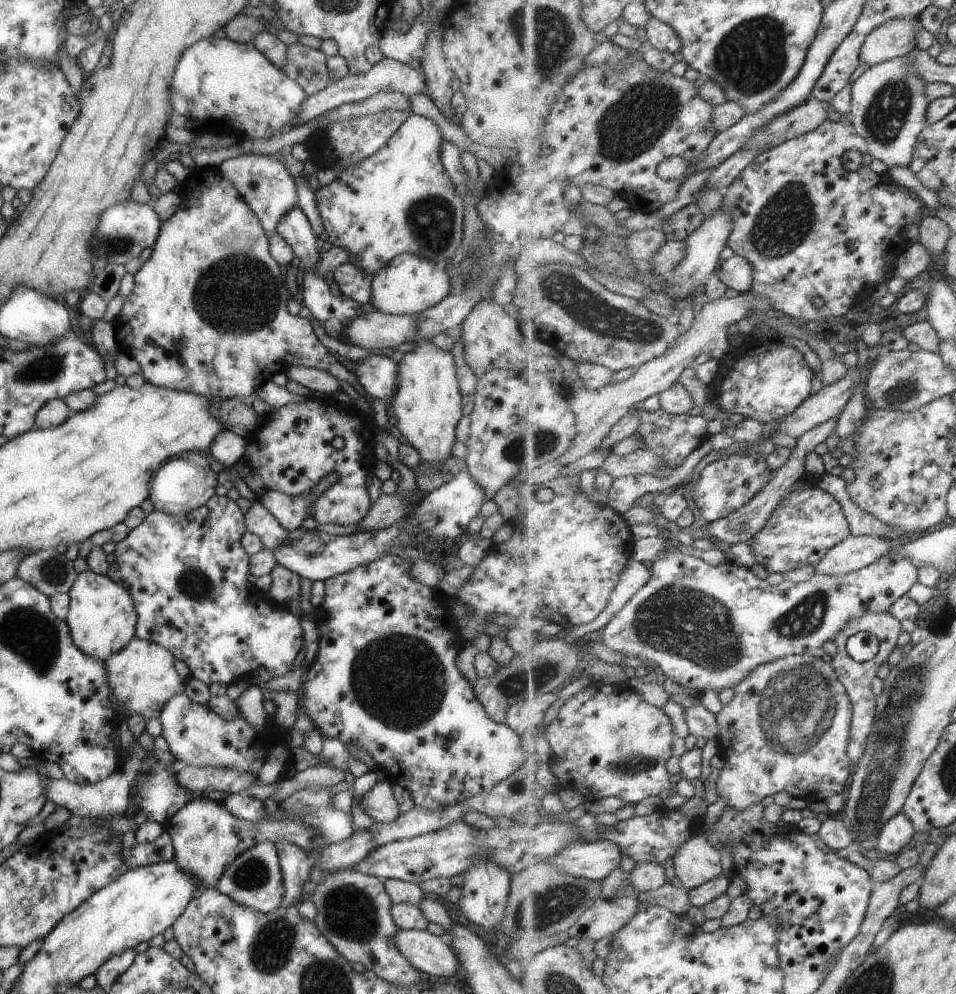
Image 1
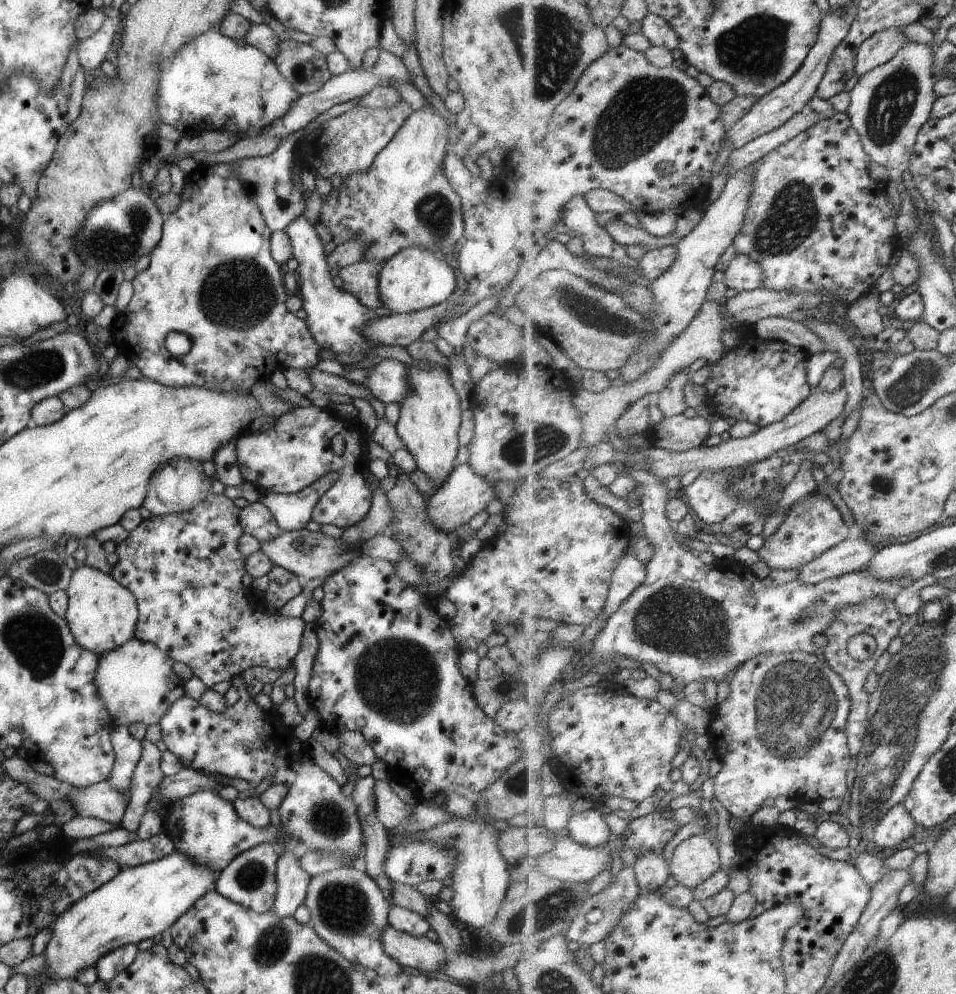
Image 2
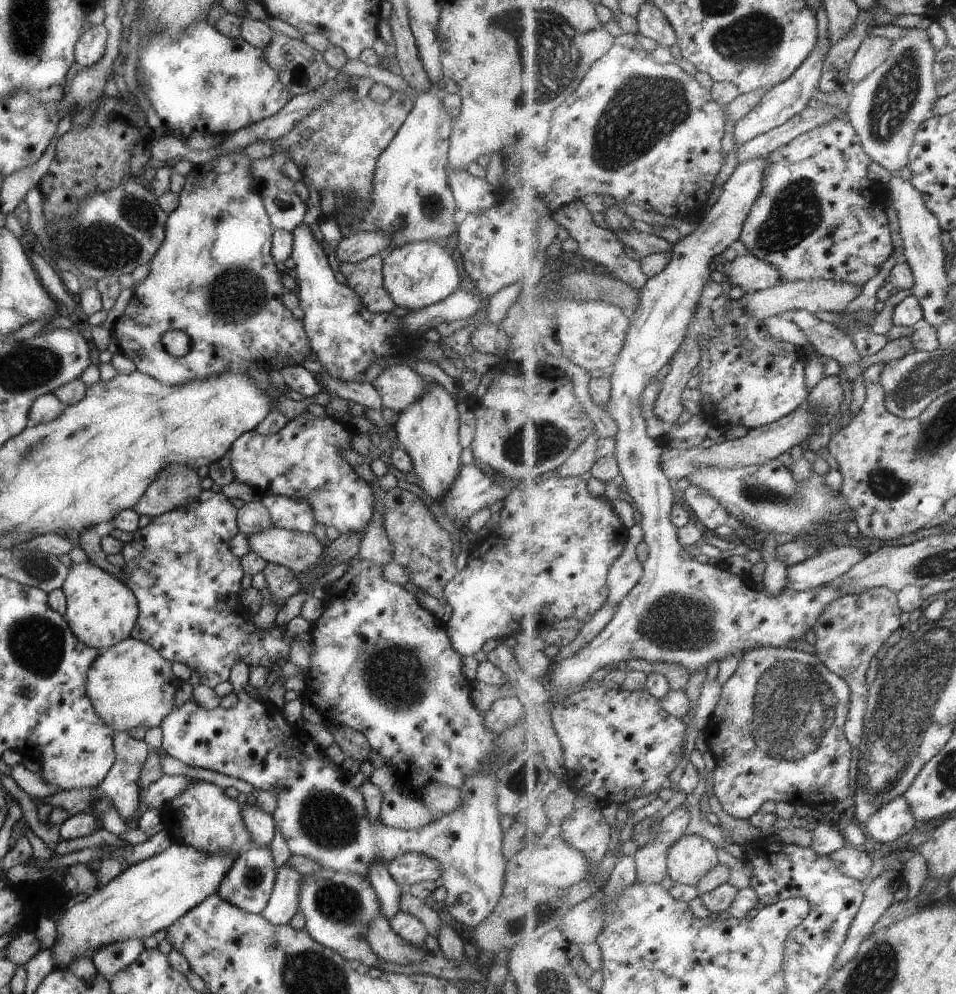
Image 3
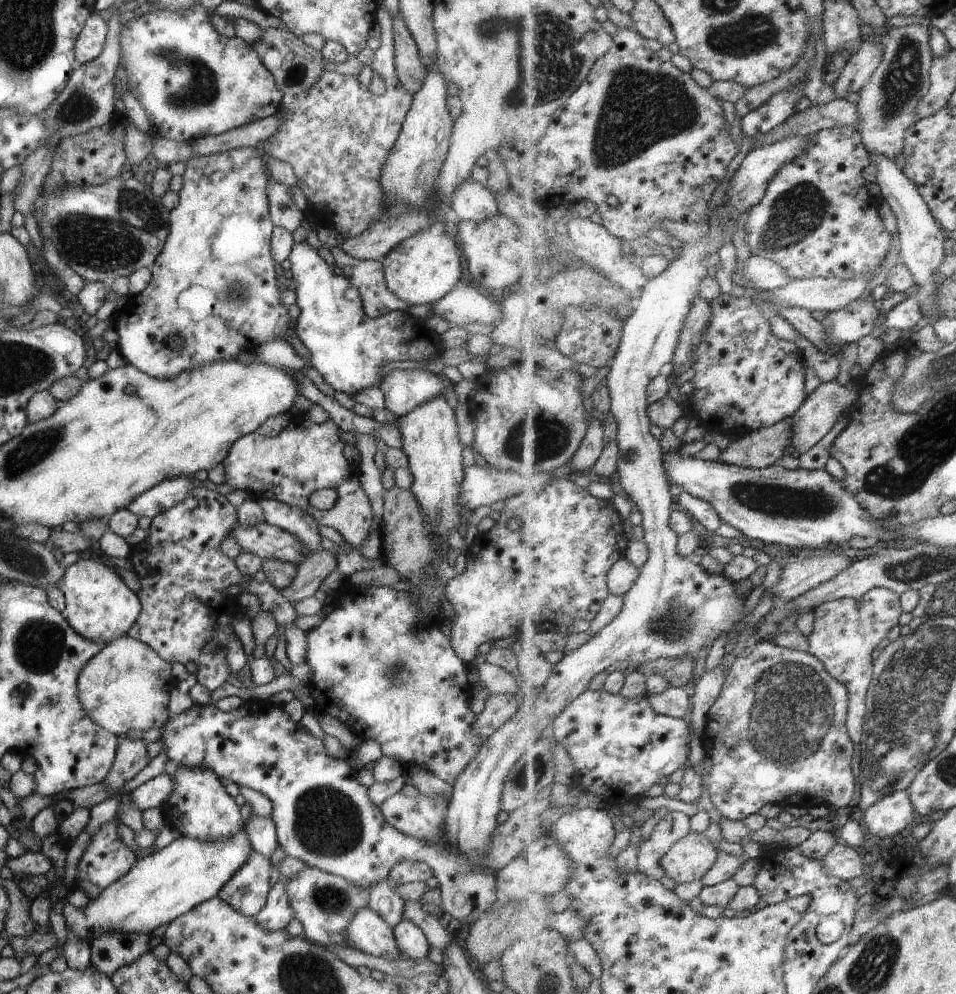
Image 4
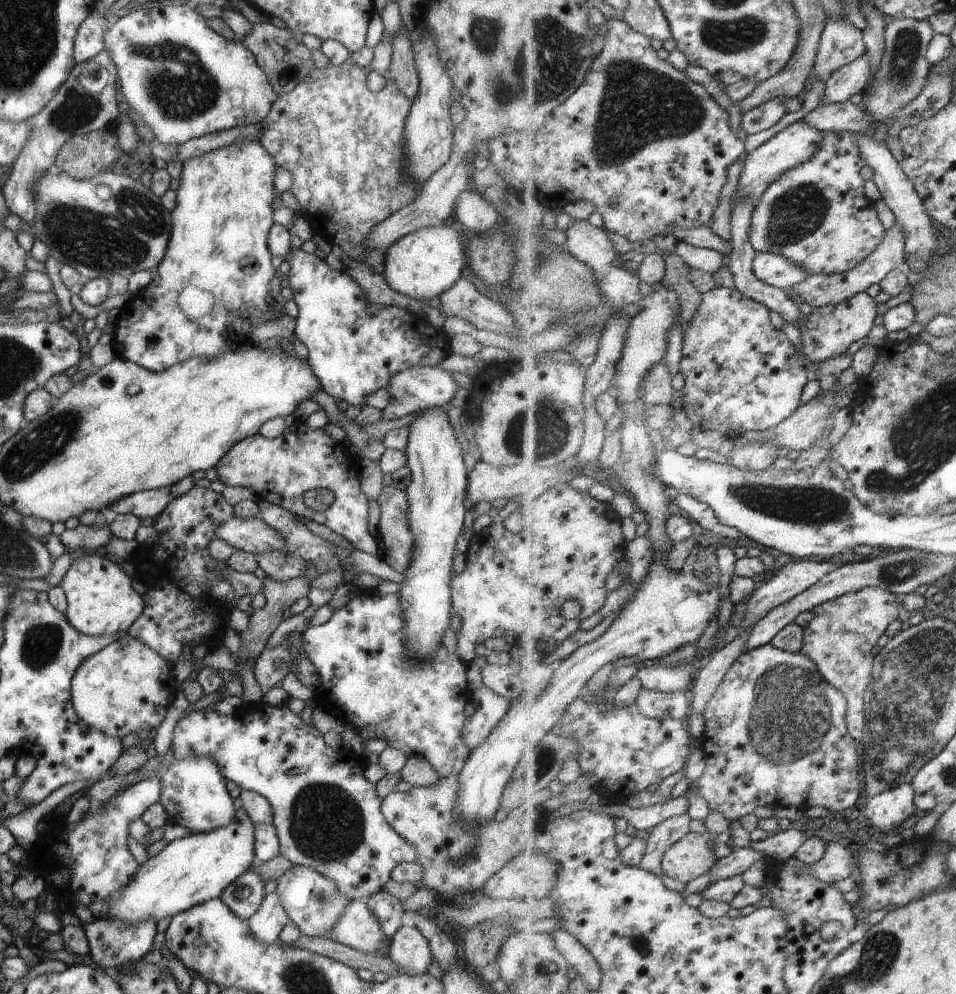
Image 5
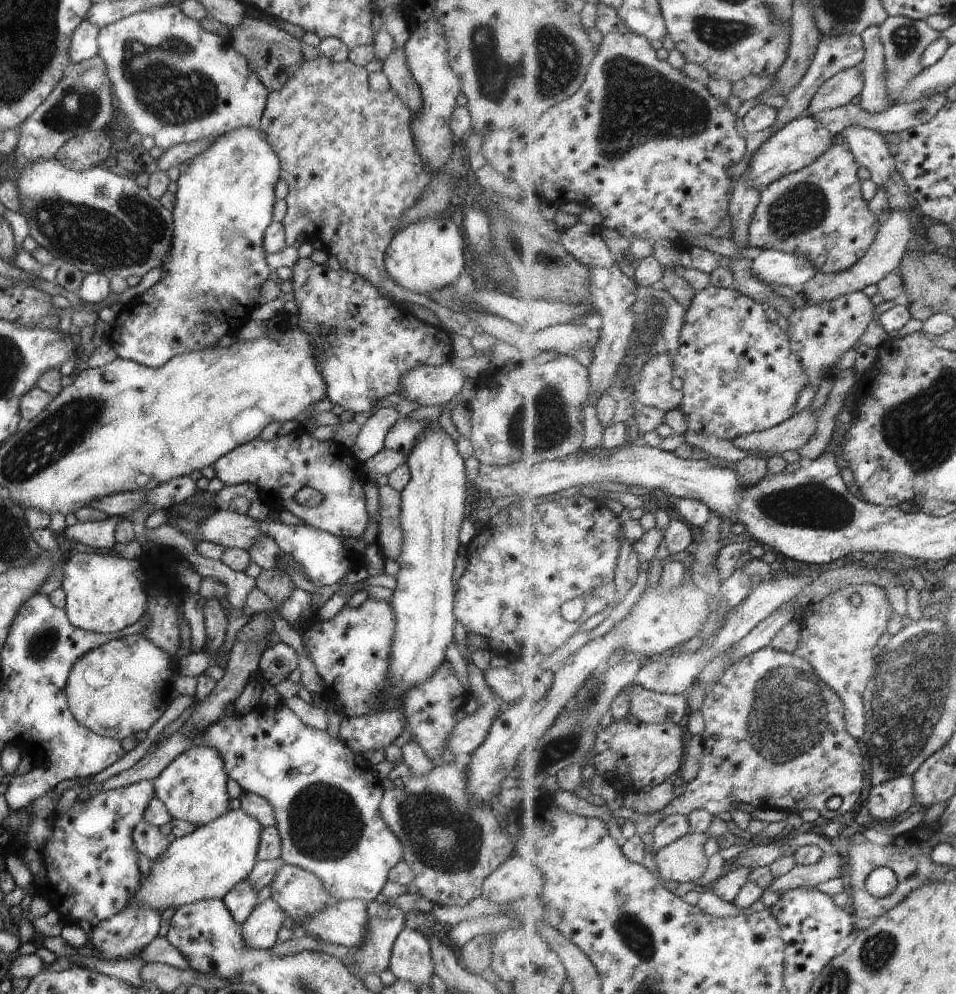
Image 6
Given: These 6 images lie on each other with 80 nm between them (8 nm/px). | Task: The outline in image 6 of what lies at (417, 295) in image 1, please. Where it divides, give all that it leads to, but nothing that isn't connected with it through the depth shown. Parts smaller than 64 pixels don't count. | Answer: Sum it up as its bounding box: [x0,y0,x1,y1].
[384,215,463,294]

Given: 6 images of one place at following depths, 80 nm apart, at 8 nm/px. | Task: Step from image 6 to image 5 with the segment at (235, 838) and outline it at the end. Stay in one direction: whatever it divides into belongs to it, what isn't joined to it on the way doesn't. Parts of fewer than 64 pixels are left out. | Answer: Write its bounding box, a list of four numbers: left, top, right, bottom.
[103,808,255,925]

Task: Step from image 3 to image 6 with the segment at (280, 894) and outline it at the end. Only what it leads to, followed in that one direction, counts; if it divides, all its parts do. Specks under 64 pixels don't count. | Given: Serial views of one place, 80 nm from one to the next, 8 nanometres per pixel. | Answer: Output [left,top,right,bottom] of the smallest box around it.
[240,897,286,949]

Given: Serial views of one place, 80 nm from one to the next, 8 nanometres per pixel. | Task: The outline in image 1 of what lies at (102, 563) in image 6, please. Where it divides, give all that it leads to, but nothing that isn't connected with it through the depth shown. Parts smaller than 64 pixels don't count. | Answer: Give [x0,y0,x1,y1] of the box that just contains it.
[67,569,136,661]

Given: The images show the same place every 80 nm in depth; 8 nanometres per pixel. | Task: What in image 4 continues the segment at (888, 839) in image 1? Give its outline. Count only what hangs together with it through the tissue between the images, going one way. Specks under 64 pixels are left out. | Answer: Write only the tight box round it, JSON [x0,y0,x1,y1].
[864,790,915,839]

